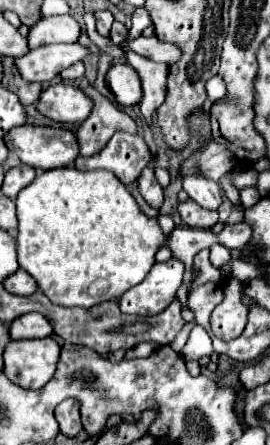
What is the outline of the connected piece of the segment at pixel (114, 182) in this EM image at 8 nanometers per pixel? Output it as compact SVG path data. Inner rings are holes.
M74 167L50 169L38 175L28 187L24 187L16 199L18 207L18 263L36 281L38 289L56 305L62 307L94 307L102 301L120 299L124 291L140 283L154 265L154 255L160 247L168 247L174 257L184 261L185 273L182 283L192 279L192 259L200 249L214 243L222 243L230 249L244 247L250 241L252 229L246 223L226 225L220 235L212 231L200 231L190 227L174 227L170 235L162 233L156 219L146 217L132 193L112 171L78 171Z

